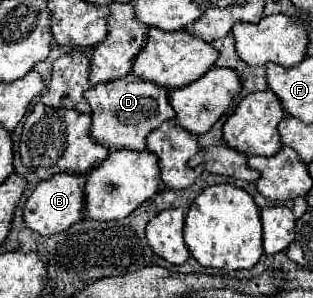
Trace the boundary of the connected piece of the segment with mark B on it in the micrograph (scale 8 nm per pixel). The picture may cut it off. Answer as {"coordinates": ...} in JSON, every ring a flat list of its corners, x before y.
{"coordinates":[[55,174,53,178,39,182,23,206,25,226,41,236,49,236,63,232,75,222,79,222,83,218,83,186,83,174]]}

